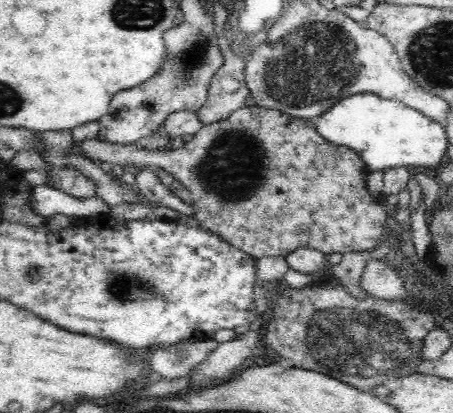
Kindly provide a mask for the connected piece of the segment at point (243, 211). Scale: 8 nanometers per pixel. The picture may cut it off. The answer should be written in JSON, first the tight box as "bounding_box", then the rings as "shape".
{"bounding_box":[64,106,386,259],"shape":[[[244,106],[226,120],[203,126],[190,141],[172,149],[148,149],[140,141],[118,144],[98,138],[75,141],[64,155],[84,155],[88,159],[122,164],[126,169],[158,167],[170,173],[192,194],[195,224],[221,236],[232,246],[259,259],[286,257],[302,247],[326,254],[364,252],[378,246],[386,235],[384,199],[372,199],[366,187],[368,167],[356,151],[338,146],[318,134],[314,120],[292,117],[263,108]]]}

